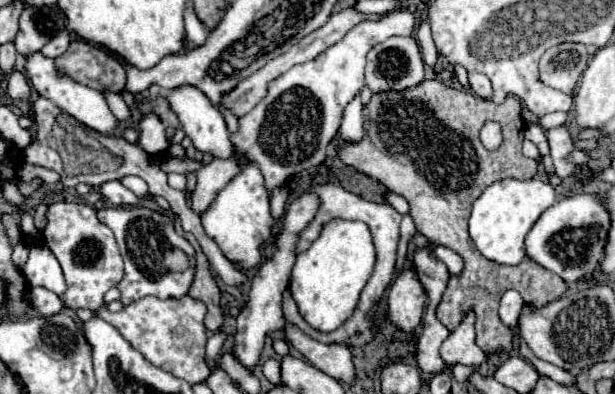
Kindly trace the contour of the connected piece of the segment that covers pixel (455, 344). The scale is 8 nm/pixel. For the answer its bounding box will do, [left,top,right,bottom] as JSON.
[441,312,485,366]

